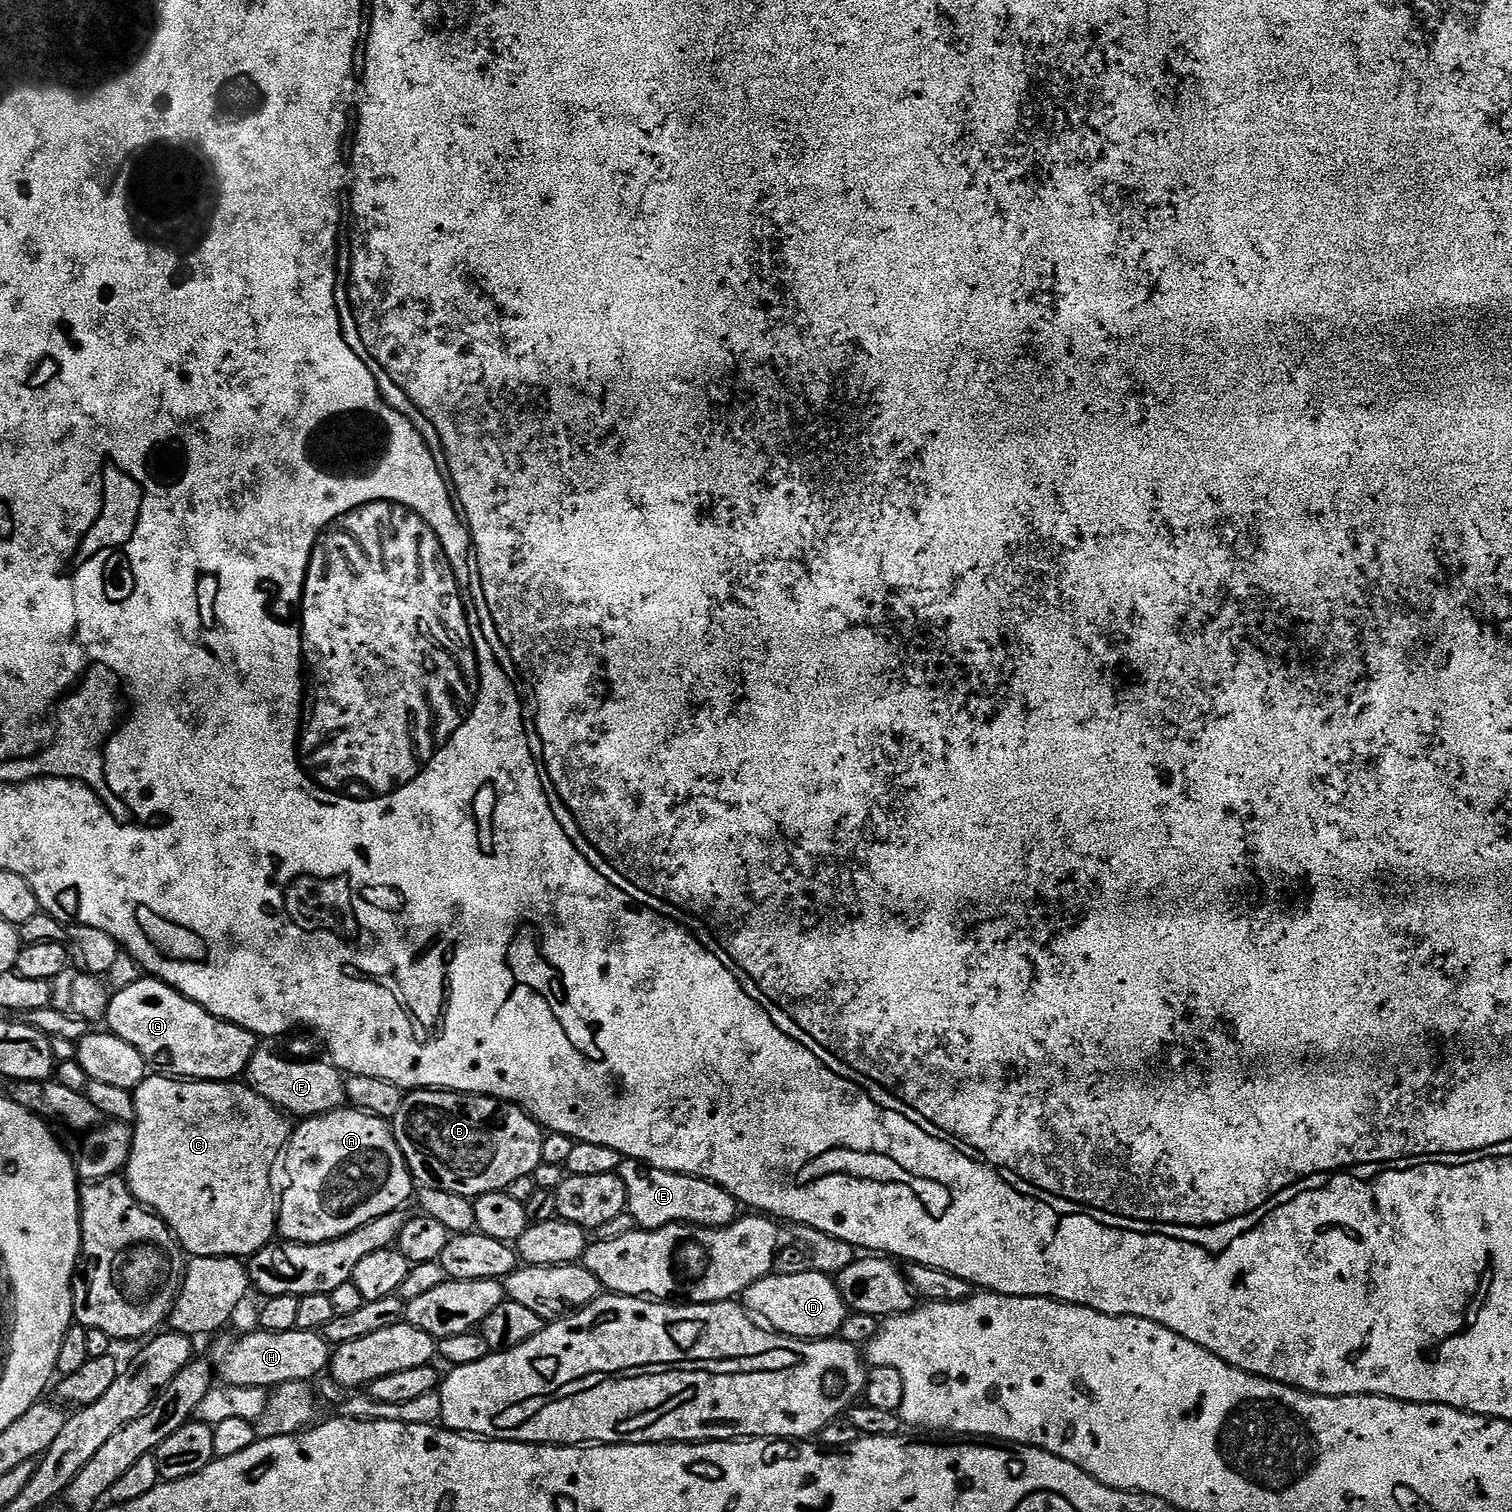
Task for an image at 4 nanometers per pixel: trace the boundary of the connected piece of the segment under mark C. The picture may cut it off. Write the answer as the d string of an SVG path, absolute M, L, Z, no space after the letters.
M159 1074L145 1076L142 1083L132 1092L132 1110L134 1123L132 1130L132 1149L128 1154L126 1179L128 1189L139 1204L150 1212L156 1213L164 1225L176 1237L176 1243L189 1257L194 1256L234 1256L251 1258L255 1252L273 1243L278 1232L278 1200L272 1196L272 1163L281 1159L287 1149L290 1135L290 1120L279 1108L275 1108L266 1098L249 1088L244 1082L221 1082L218 1080L182 1080Z

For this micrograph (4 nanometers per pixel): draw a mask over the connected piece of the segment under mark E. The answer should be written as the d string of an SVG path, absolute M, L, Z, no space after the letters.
M621 1159L618 1175L626 1186L627 1212L641 1229L665 1228L668 1224L691 1224L702 1228L725 1228L737 1219L738 1202L724 1188L697 1176L683 1176L651 1168L641 1160Z

